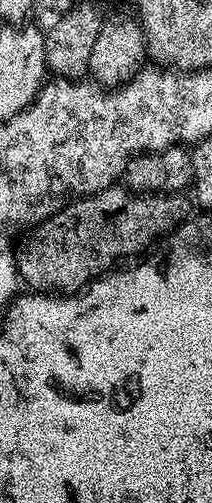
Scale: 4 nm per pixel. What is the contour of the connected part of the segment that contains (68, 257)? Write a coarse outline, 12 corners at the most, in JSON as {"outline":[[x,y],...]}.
{"outline":[[124,185],[74,198],[16,244],[37,293],[80,292],[195,211]]}

